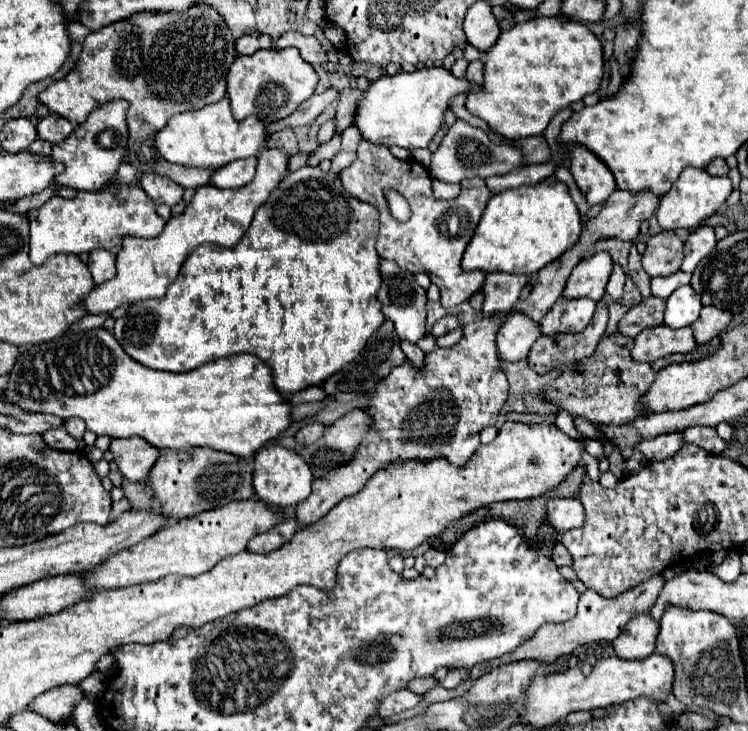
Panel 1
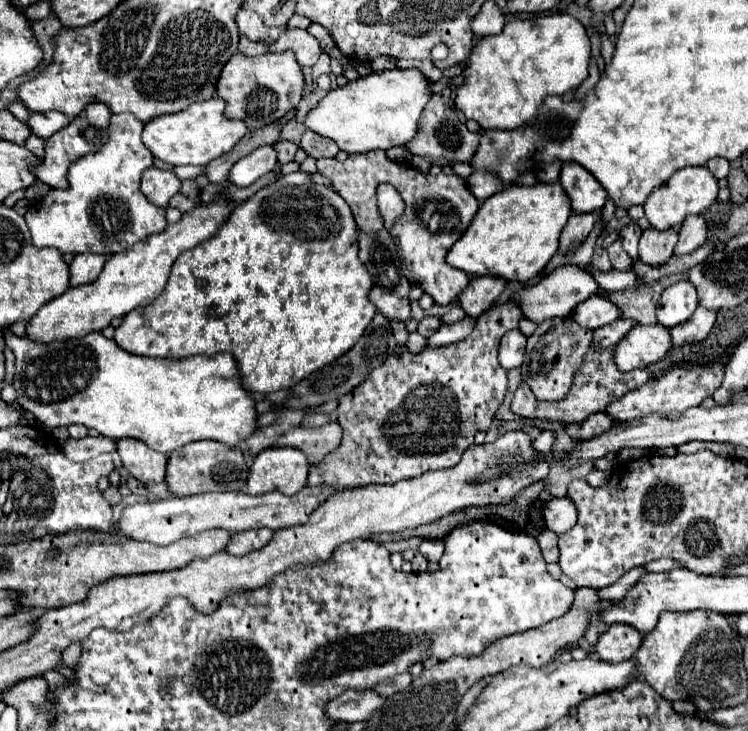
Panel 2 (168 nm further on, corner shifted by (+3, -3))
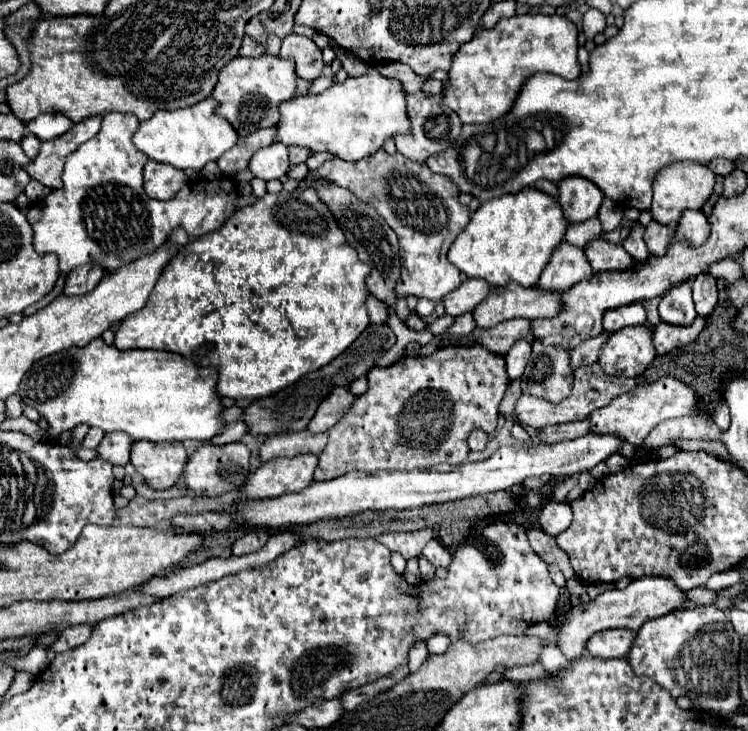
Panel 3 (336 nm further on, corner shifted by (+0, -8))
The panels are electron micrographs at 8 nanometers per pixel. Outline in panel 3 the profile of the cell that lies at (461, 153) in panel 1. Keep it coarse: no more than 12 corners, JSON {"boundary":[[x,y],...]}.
{"boundary":[[408,94],[412,132],[396,148],[412,162],[450,148],[460,118],[442,96]]}

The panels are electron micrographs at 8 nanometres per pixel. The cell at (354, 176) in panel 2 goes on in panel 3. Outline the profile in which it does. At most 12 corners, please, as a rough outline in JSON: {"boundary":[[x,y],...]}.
{"boundary":[[384,150],[326,160],[328,178],[398,234],[398,296],[442,302],[470,208],[450,178]]}

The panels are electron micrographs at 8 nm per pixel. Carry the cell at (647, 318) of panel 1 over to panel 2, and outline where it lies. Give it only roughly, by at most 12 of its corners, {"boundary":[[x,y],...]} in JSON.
{"boundary":[[617,319],[593,331],[593,349],[603,351],[617,345],[635,325]]}

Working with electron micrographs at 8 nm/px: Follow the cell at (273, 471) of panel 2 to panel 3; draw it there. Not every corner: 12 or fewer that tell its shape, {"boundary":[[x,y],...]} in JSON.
{"boundary":[[318,458],[264,462],[239,488],[240,498],[300,492],[314,480]]}

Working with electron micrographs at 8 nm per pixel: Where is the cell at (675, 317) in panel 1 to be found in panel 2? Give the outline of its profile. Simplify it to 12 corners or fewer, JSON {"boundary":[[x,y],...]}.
{"boundary":[[689,281],[667,287],[657,319],[667,329],[685,323],[697,307]]}

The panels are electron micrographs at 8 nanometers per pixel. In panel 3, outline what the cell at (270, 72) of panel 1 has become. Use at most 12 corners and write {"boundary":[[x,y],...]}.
{"boundary":[[238,56],[216,112],[240,136],[276,126],[296,96],[292,60]]}

